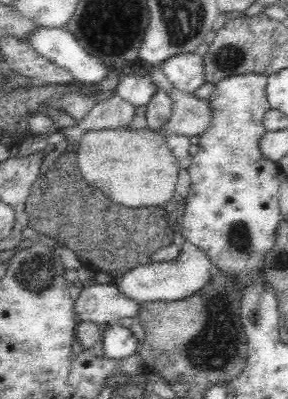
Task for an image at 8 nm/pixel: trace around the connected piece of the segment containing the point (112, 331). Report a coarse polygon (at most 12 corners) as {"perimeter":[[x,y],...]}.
{"perimeter":[[119,323],[101,329],[98,351],[124,359],[136,353],[138,339]]}

